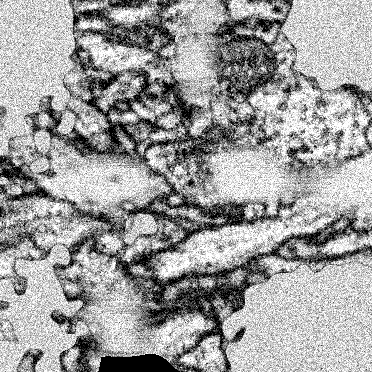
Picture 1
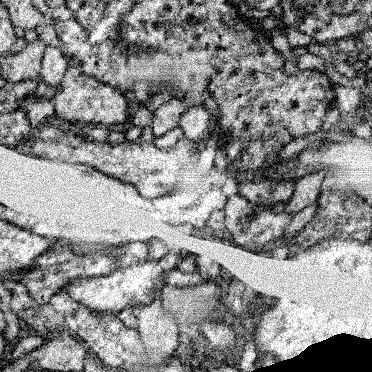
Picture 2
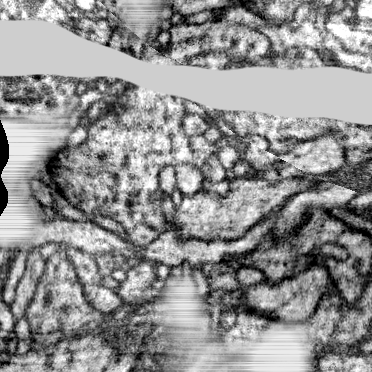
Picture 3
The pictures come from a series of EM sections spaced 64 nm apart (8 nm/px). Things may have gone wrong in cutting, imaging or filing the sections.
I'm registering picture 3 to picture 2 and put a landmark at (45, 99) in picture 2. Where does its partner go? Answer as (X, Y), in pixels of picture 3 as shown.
(331, 125)

